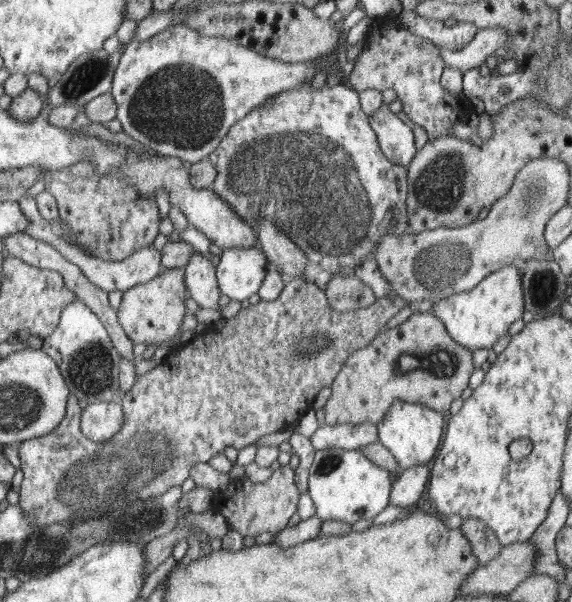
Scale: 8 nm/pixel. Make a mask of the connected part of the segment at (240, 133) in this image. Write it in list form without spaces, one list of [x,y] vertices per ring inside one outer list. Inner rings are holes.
[[[306,81],[304,85],[278,93],[273,97],[268,97],[268,101],[260,103],[258,107],[252,109],[243,120],[240,120],[228,131],[228,135],[224,136],[218,147],[211,153],[209,158],[212,165],[216,168],[216,179],[211,186],[220,197],[231,206],[231,209],[243,218],[245,221],[255,222],[255,217],[259,219],[274,219],[274,222],[282,229],[283,233],[288,238],[293,239],[306,255],[315,263],[318,263],[327,274],[330,272],[333,275],[340,275],[340,269],[353,271],[360,268],[363,261],[368,259],[368,256],[374,254],[375,249],[378,249],[379,238],[382,235],[404,235],[408,233],[407,229],[407,193],[408,168],[402,165],[396,165],[391,161],[386,154],[383,153],[382,147],[379,145],[378,135],[375,133],[374,127],[371,125],[370,117],[364,115],[365,111],[360,109],[360,101],[358,101],[358,92],[350,91],[344,84],[337,84],[336,87],[324,85],[321,89],[314,89],[312,81]],[[263,201],[267,201],[267,211],[260,214],[259,206],[263,205]]]

